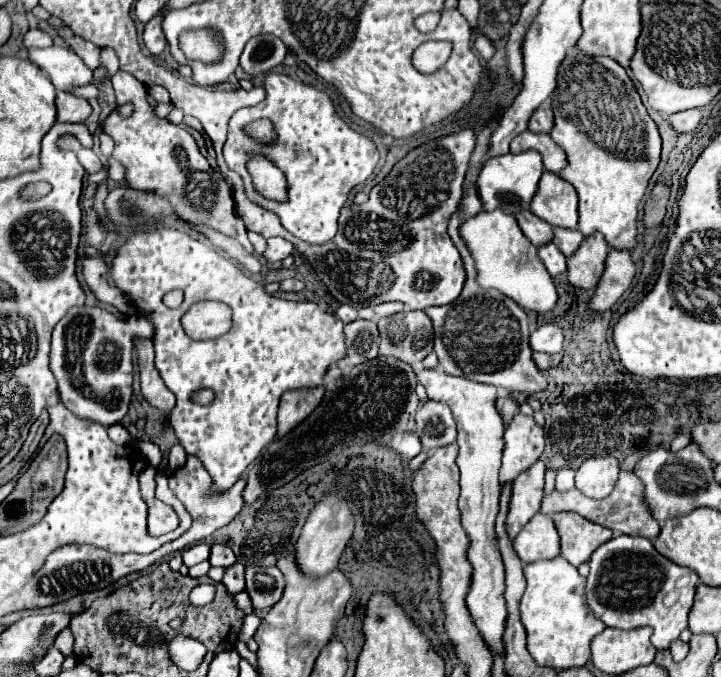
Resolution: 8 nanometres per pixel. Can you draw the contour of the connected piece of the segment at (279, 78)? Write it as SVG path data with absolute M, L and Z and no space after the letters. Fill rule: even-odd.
M268 74L264 88L266 88L264 102L252 108L240 108L232 114L228 122L228 140L224 144L224 160L230 170L242 176L248 198L267 210L276 212L282 226L290 234L310 244L324 244L336 234L336 220L340 208L348 198L348 192L356 184L364 182L376 168L378 148L370 136L352 130L336 114L334 104L326 92L320 92L304 82L296 82L284 74ZM248 114L254 114L254 120L268 118L274 124L280 142L262 146L250 140L248 136L242 136L242 126L248 122ZM246 144L248 144L248 154L246 154ZM252 156L270 158L284 172L288 182L286 202L266 200L262 194L258 194L246 168Z

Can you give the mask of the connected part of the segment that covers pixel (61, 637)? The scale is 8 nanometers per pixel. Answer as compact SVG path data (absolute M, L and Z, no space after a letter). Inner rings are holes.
M69 627L62 630L55 639L54 646L65 656L74 656L74 637Z

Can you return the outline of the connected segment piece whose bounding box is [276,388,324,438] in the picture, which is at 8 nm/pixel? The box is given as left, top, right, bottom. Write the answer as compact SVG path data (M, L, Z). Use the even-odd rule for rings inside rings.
M324 388L318 390L290 390L282 396L278 408L278 438L284 438L298 424L302 424L324 400Z

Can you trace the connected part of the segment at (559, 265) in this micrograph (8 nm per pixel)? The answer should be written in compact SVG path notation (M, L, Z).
M552 242L538 248L538 258L544 262L544 266L548 268L548 272L552 276L558 276L558 274L562 274L566 270L566 258Z

